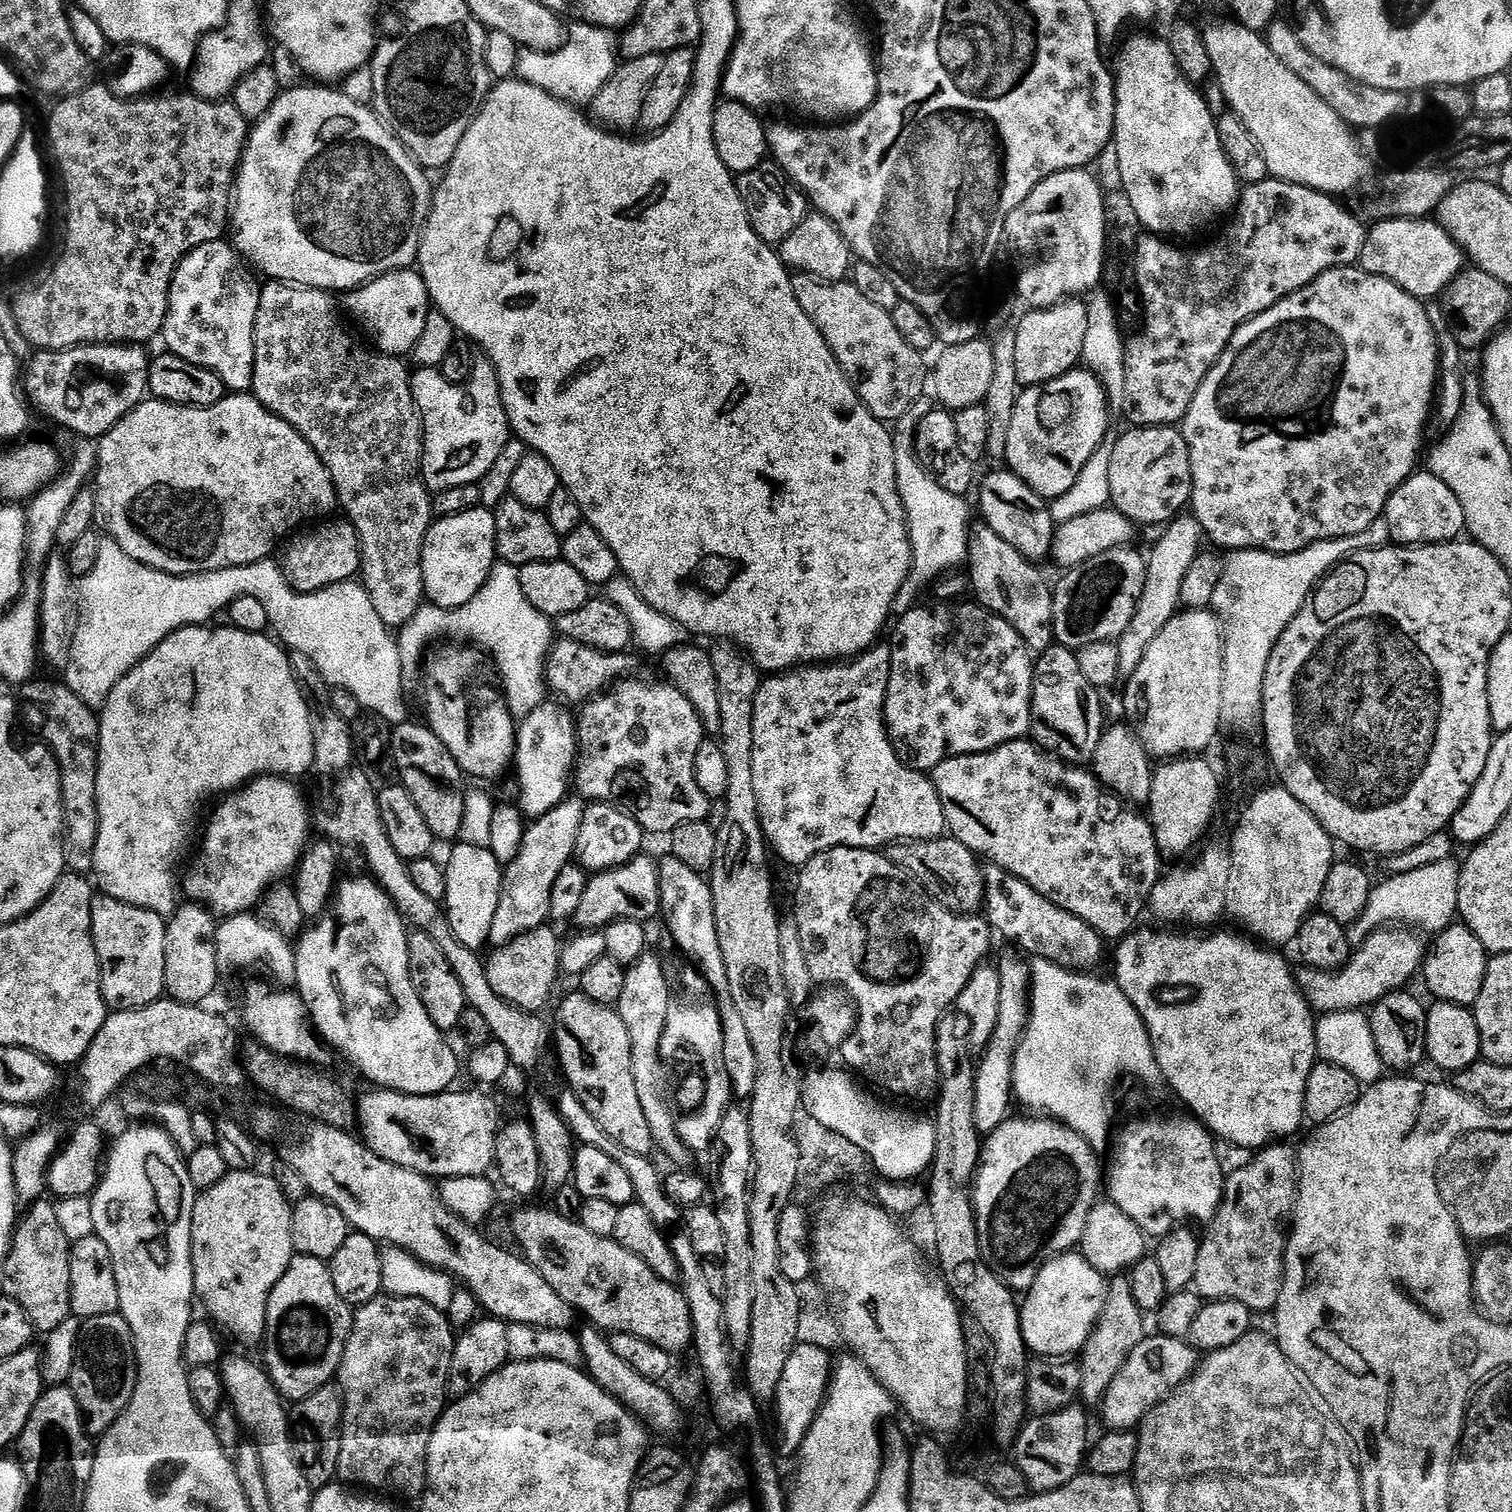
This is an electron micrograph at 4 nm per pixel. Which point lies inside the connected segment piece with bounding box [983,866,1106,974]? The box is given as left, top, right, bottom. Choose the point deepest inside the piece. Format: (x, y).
(1015, 909)

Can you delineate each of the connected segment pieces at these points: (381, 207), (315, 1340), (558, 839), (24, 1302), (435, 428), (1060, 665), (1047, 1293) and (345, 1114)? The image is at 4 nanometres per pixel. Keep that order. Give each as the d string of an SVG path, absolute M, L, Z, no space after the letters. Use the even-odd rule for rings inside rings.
M293 86L281 91L274 106L258 121L248 133L248 145L244 148L244 159L240 161L236 187L234 189L234 211L230 216L230 228L236 231L234 247L257 273L265 272L276 282L305 284L308 288L322 288L329 293L347 294L362 284L385 276L387 272L411 269L420 254L420 239L424 224L432 210L433 185L428 185L429 173L417 164L404 143L392 133L392 129L376 115L369 106L352 101L343 91L331 92L328 86L300 88Z
M293 1255L286 1274L274 1286L268 1303L268 1332L281 1360L266 1364L266 1371L288 1402L310 1398L314 1390L337 1379L352 1329L353 1309L334 1290L328 1264L318 1258Z
M565 798L558 806L554 806L544 816L535 817L525 827L524 841L520 847L520 853L503 869L504 881L500 887L500 901L498 910L494 913L494 926L490 926L490 941L499 946L520 936L523 932L539 928L550 917L550 893L554 890L554 881L558 879L558 873L562 866L573 863L576 855L576 843L578 842L578 830L582 826L585 801L580 798Z
M40 1202L32 1213L25 1215L16 1225L12 1249L2 1269L3 1295L18 1302L30 1318L37 1333L47 1334L58 1330L62 1322L72 1316L72 1287L70 1286L70 1258L72 1244L58 1222L58 1214L51 1203Z
M477 355L476 369L465 385L446 382L439 368L417 367L410 379L424 433L422 475L425 484L433 493L454 486L479 484L486 470L498 462L498 454L502 454L510 438L500 379L492 361L487 355Z
M1053 646L1039 653L1034 660L1032 674L1032 727L1030 736L1043 751L1063 760L1069 766L1084 766L1091 761L1094 750L1106 727L1104 708L1100 705L1101 693L1086 678L1082 678L1082 666L1078 666L1076 652L1070 648Z
M1075 1251L1065 1252L1062 1256L1047 1260L1038 1278L1034 1278L1034 1282L1028 1287L1020 1304L1020 1325L1029 1353L1040 1358L1068 1358L1079 1353L1090 1338L1093 1328L1096 1327L1098 1318L1102 1314L1102 1306L1106 1306L1108 1286L1109 1281L1105 1273L1094 1270L1094 1266L1086 1262L1084 1255Z
M255 1038L241 1043L238 1048L238 1063L246 1080L256 1088L261 1088L281 1109L300 1118L317 1120L326 1126L334 1126L343 1132L352 1132L357 1127L357 1101L340 1084L335 1084L330 1077L311 1063L294 1060L270 1050Z

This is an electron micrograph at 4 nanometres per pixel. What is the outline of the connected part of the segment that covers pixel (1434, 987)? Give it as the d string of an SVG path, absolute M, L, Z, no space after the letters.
M1453 922L1435 937L1422 961L1424 984L1436 995L1437 1001L1445 1004L1475 1005L1486 978L1486 966L1490 954L1478 942L1476 935L1463 922Z

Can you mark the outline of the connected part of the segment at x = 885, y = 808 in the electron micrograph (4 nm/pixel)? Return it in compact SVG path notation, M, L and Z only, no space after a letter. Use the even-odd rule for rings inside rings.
M873 646L867 652L849 659L847 662L832 662L827 666L801 666L783 674L772 674L761 683L754 698L754 798L758 798L760 825L765 841L771 851L776 852L788 864L803 866L819 852L831 848L870 848L883 849L901 842L913 840L939 840L945 835L944 811L938 798L938 790L931 779L923 772L907 768L896 756L894 746L888 737L888 728L884 725L884 694L890 682L892 665L891 647Z

